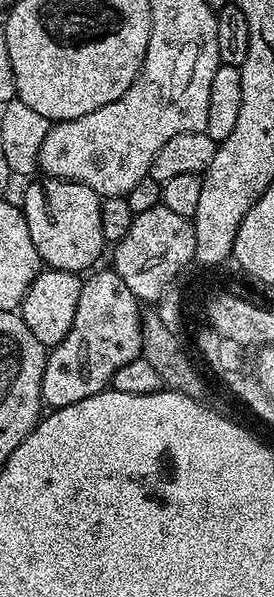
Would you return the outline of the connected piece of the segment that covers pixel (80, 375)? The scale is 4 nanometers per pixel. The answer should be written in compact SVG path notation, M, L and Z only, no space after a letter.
M96 271L81 284L79 305L67 337L48 352L41 382L41 401L46 408L75 405L75 401L97 395L112 384L115 369L142 358L143 311L139 300L123 285L116 271Z

